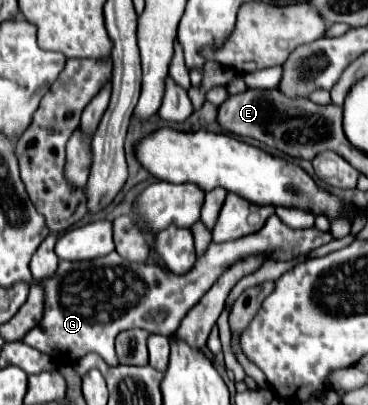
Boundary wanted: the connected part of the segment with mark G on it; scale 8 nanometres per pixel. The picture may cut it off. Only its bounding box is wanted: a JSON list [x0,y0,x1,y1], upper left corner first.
[23,215,333,365]

